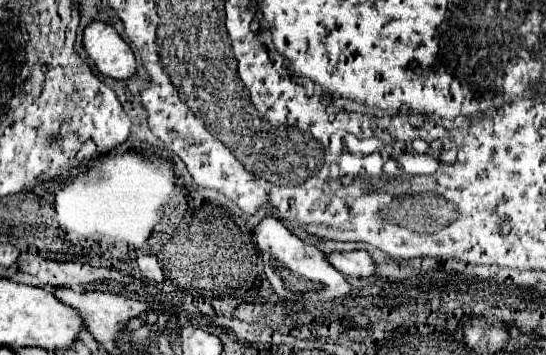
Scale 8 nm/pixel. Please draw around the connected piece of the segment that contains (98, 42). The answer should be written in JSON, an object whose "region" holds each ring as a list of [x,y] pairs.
{"region":[[[96,18],[84,28],[84,50],[88,58],[98,66],[104,76],[126,80],[134,76],[136,62],[130,46],[118,36],[118,32]]]}

